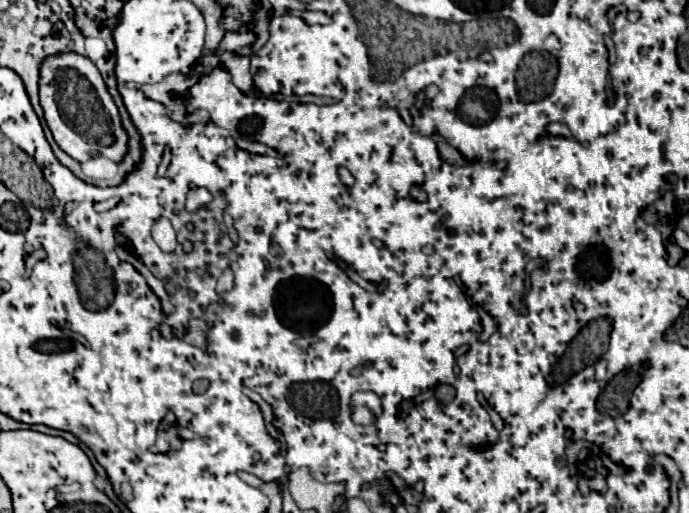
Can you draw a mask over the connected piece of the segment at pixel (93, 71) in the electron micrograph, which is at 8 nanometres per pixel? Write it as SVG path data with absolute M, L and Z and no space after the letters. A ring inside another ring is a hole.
M76 52L52 54L40 64L40 106L44 120L56 140L56 144L74 160L86 162L92 156L106 156L112 162L120 162L126 152L126 132L120 124L120 116L112 96L108 94L98 68Z

